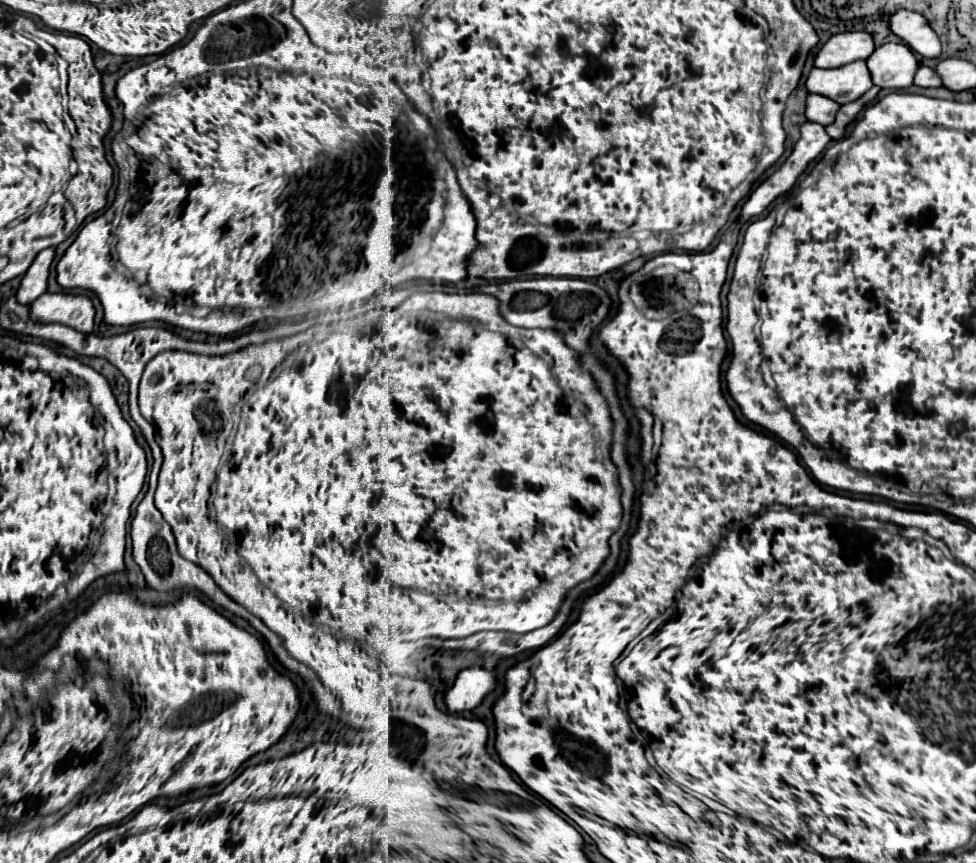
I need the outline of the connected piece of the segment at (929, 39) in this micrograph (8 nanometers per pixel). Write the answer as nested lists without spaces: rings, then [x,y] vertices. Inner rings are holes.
[[[897,9],[889,17],[889,29],[893,35],[903,39],[913,51],[917,51],[923,57],[939,57],[941,55],[941,43],[937,33],[927,25],[923,15],[907,9]]]

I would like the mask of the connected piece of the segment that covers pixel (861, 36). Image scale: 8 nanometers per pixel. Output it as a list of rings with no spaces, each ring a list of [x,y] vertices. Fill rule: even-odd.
[[[865,31],[853,33],[837,33],[823,43],[823,47],[815,55],[815,67],[819,69],[835,69],[847,63],[867,59],[875,51],[873,39]]]

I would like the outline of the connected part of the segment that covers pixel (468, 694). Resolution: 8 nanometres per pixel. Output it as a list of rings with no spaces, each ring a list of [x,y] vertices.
[[[469,667],[457,673],[453,687],[445,693],[445,705],[451,713],[475,709],[483,697],[495,687],[495,673]]]

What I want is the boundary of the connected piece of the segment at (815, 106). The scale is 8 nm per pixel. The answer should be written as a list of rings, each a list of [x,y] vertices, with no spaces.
[[[807,95],[807,103],[805,103],[807,121],[829,125],[833,123],[837,111],[839,111],[839,105],[831,103],[831,99],[823,99],[823,95]]]

